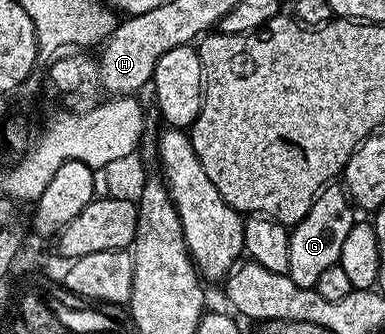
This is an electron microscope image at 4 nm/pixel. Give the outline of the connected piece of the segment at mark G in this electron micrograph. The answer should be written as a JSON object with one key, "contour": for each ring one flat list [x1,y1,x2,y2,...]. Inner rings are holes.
{"contour":[[331,183,315,197,308,215,300,219,290,229,290,246,288,247,288,275,292,283,305,289,313,289,316,279,328,267,338,264,340,250,344,248,344,239,356,223,355,206,346,195,341,184]]}

